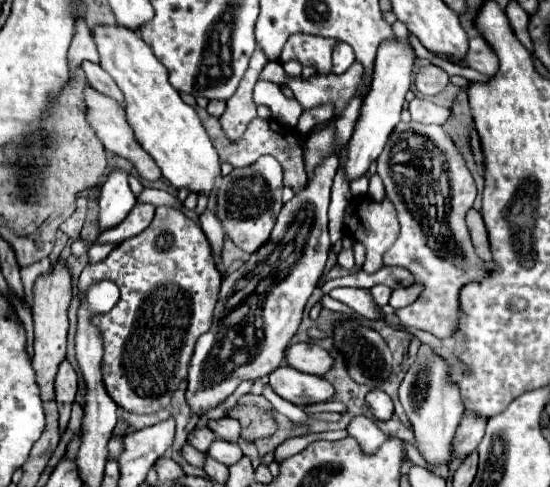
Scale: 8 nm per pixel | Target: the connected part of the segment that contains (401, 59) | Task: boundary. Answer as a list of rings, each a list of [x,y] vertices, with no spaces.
[[[397,21],[393,25],[395,31],[395,41],[385,41],[381,43],[377,57],[375,57],[375,73],[373,73],[373,85],[371,91],[365,97],[365,103],[361,107],[361,117],[355,125],[355,131],[349,139],[347,145],[347,161],[343,165],[343,177],[347,183],[353,183],[357,179],[361,179],[371,163],[379,157],[379,153],[383,151],[389,133],[395,129],[395,125],[401,121],[399,113],[403,109],[405,103],[405,95],[411,87],[411,67],[413,67],[413,59],[415,59],[415,51],[411,49],[407,35],[409,29],[405,27],[405,23]]]

